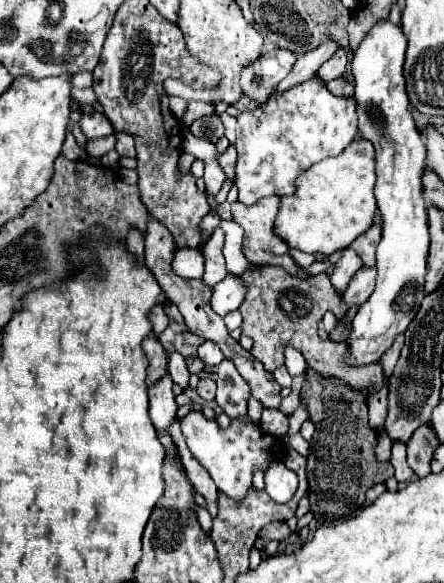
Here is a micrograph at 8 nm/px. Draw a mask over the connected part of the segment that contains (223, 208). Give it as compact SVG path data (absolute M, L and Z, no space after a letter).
M207 195L207 201L209 201L209 205L211 205L211 211L215 211L215 213L219 213L219 217L221 219L231 219L231 205L225 201L225 203L217 203L215 201L215 195Z

